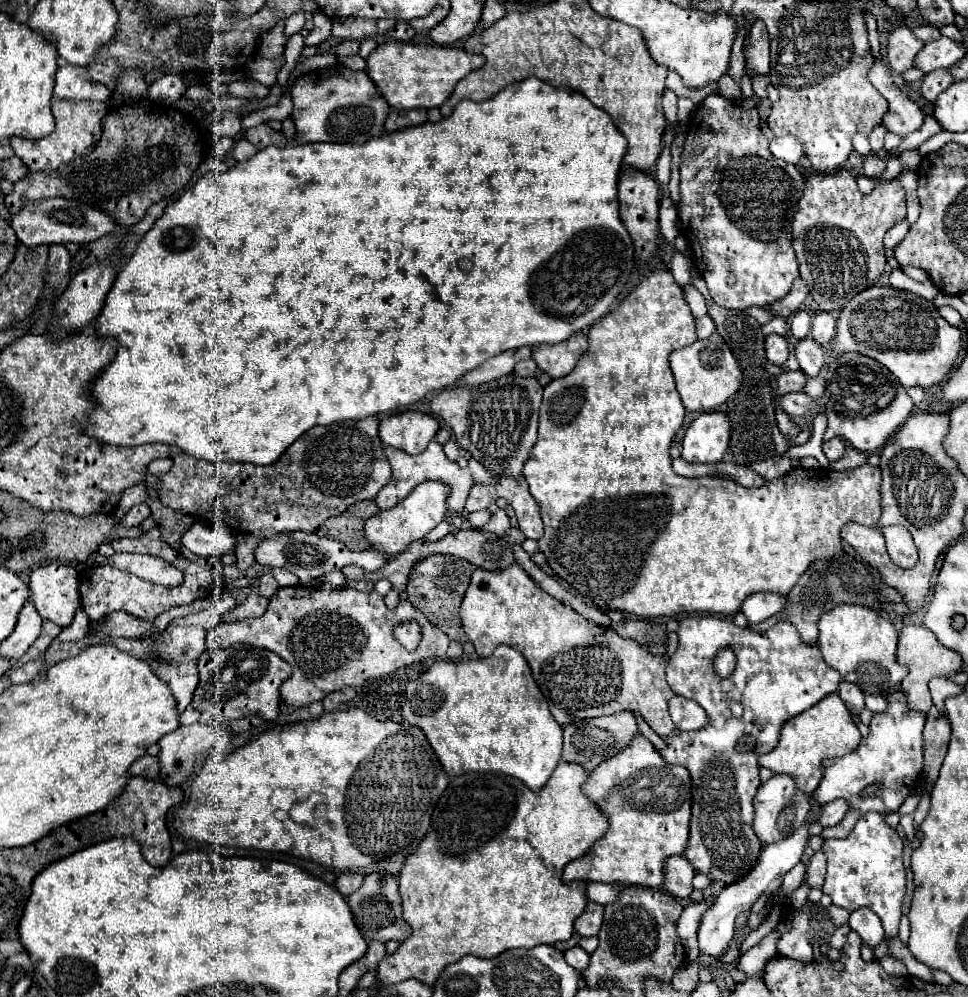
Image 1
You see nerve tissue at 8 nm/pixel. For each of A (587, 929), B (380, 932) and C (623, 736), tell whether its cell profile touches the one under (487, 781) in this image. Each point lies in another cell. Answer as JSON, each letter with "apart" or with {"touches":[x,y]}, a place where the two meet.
{"A":{"touches":[579,916]},"B":{"touches":[402,912]},"C":{"touches":[577,763]}}

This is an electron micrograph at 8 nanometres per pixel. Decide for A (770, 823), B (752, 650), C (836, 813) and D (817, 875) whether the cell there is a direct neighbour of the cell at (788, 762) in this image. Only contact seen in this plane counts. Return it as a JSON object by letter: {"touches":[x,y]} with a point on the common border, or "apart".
{"A":{"touches":[795,782]},"B":{"touches":[798,714]},"C":"apart","D":"apart"}

